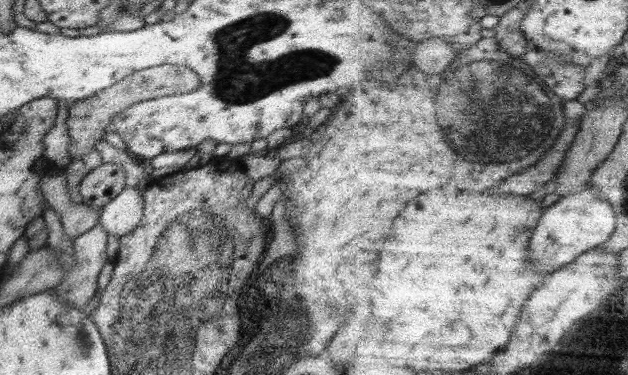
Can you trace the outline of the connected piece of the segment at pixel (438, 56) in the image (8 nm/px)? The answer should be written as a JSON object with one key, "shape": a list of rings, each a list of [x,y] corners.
{"shape":[[[434,38],[417,43],[414,48],[413,66],[428,74],[444,72],[459,57],[458,50],[443,38]]]}

